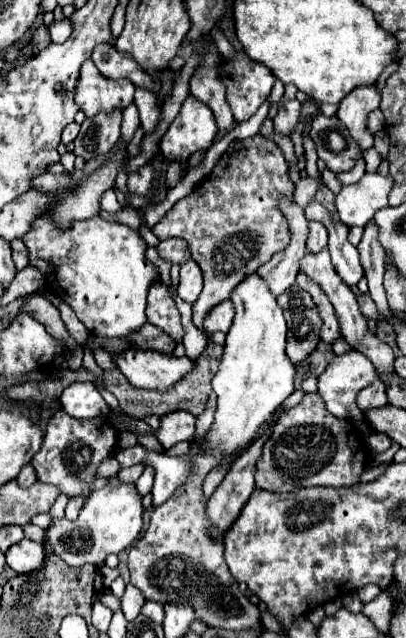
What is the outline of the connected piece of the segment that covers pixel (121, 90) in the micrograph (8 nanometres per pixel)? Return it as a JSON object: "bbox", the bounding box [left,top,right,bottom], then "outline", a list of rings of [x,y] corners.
{"bbox":[76,59,134,117],"outline":[[[86,59],[80,69],[80,81],[76,89],[76,103],[86,117],[94,117],[104,111],[122,111],[134,101],[134,85],[128,79],[104,79],[94,67],[92,59]]]}

